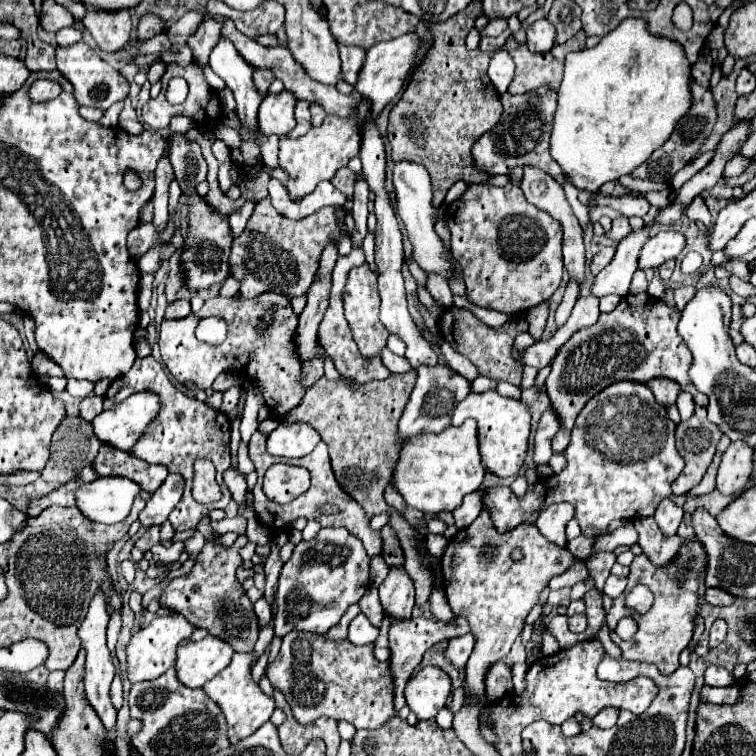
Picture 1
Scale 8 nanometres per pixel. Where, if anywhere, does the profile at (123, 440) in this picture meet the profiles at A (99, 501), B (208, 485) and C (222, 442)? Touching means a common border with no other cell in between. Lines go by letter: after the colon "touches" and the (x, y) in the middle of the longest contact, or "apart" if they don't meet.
A: apart
B: apart
C: touches (156, 415)

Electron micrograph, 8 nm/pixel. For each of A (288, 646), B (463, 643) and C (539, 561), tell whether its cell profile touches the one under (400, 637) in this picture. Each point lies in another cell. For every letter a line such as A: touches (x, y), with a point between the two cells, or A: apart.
A: touches (394, 685)
B: touches (458, 635)
C: touches (467, 621)

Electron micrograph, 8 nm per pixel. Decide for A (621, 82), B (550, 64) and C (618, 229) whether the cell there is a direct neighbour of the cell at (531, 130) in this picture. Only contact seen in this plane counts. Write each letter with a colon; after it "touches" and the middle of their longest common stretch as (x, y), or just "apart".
A: touches (550, 140)
B: touches (533, 90)
C: apart

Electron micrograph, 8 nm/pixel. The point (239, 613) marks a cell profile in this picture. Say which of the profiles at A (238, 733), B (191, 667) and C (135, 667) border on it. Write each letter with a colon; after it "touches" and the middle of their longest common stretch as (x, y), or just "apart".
A: touches (243, 652)
B: touches (224, 640)
C: touches (187, 618)

